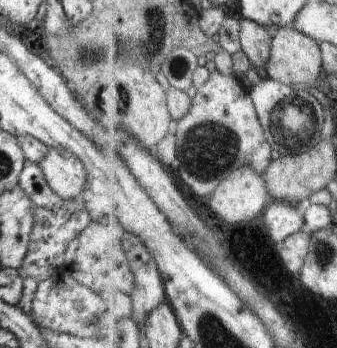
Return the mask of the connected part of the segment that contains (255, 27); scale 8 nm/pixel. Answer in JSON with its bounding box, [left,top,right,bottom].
[243,18,275,70]

